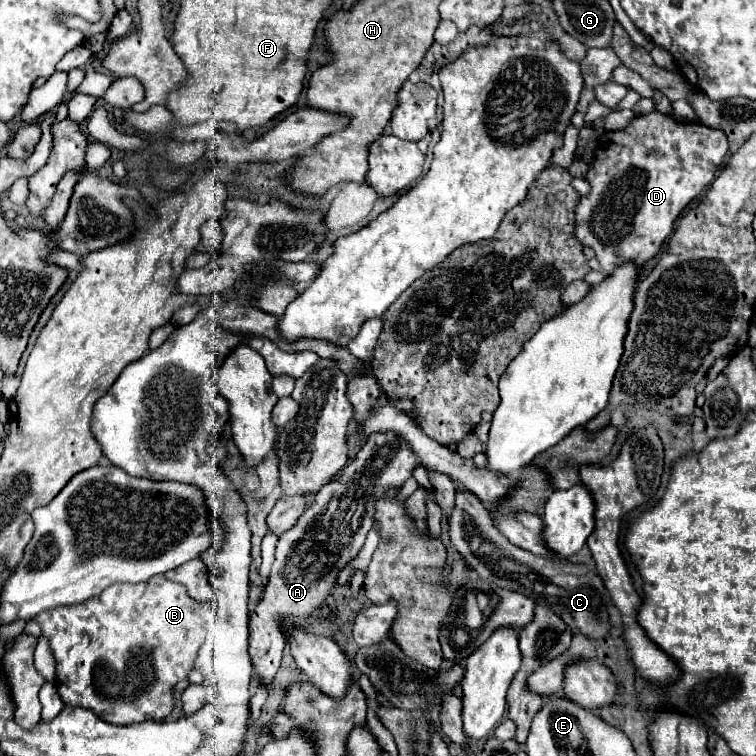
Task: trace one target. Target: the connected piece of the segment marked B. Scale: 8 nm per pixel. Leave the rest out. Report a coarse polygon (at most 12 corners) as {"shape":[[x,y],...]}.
{"shape":[[155,575],[37,615],[63,703],[163,721],[207,605]]}

